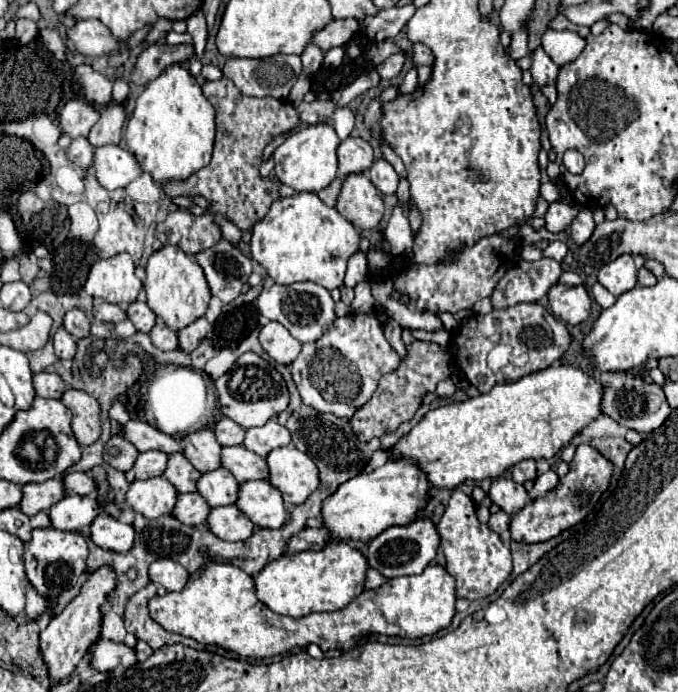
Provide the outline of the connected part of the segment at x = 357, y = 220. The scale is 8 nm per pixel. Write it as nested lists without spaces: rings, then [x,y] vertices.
[[[365,173],[347,175],[335,209],[361,231],[371,231],[383,217],[381,193]]]

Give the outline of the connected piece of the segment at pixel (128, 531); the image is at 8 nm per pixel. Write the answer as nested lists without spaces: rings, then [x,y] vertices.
[[[103,513],[91,523],[91,539],[95,545],[117,551],[117,553],[127,553],[133,549],[135,543],[135,531],[131,525],[125,525],[111,515]]]

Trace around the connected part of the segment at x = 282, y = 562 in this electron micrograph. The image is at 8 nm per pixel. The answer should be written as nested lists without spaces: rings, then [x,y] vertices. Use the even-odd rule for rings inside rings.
[[[331,543],[323,551],[301,551],[269,561],[255,577],[255,593],[271,611],[289,617],[305,617],[309,611],[339,611],[349,605],[361,591],[367,561],[347,543]]]

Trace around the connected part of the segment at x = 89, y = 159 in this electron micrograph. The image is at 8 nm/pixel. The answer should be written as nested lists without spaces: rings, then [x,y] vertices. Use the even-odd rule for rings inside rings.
[[[77,137],[71,141],[69,149],[67,149],[67,157],[71,159],[71,163],[89,169],[93,165],[93,151],[95,147],[85,139],[85,137]]]

